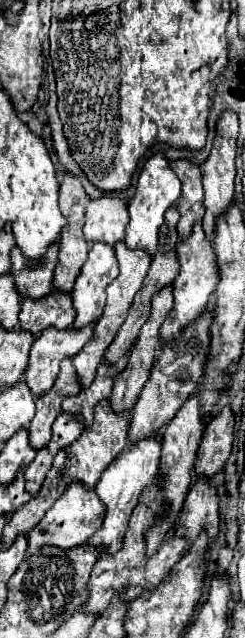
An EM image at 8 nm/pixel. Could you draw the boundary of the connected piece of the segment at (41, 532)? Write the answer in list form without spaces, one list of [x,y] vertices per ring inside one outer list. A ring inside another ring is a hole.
[[[72,483],[60,495],[60,499],[46,511],[38,525],[28,533],[28,555],[38,555],[42,547],[52,545],[58,549],[72,549],[84,545],[86,539],[102,527],[104,521],[104,503],[98,499],[94,489],[82,487],[82,483]]]

